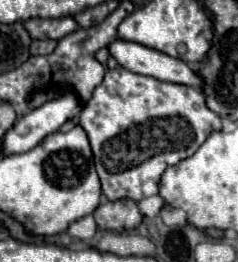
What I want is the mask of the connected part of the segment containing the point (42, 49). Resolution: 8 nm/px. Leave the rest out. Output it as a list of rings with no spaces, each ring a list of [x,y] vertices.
[[[42,39],[42,41],[32,41],[30,45],[30,55],[48,55],[54,51],[58,43],[52,39]]]

